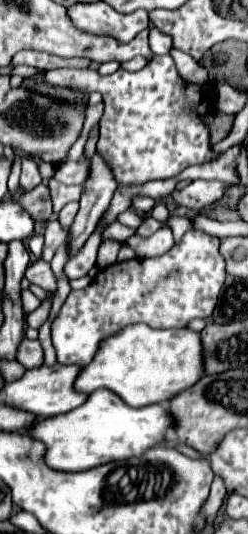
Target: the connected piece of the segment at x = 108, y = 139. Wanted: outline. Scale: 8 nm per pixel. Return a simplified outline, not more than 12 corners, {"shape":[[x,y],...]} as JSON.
{"shape":[[170,54],[137,72],[52,69],[104,97],[98,151],[118,183],[218,157],[214,89]]}

